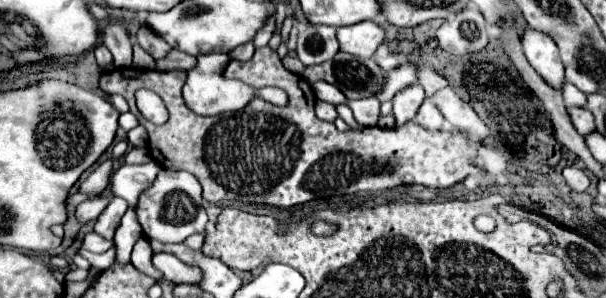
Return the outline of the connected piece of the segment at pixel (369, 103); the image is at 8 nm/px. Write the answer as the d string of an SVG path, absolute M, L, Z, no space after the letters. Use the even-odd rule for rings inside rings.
M364 98L364 100L348 100L348 106L352 108L352 114L358 124L362 126L376 126L380 118L380 102L376 98Z

